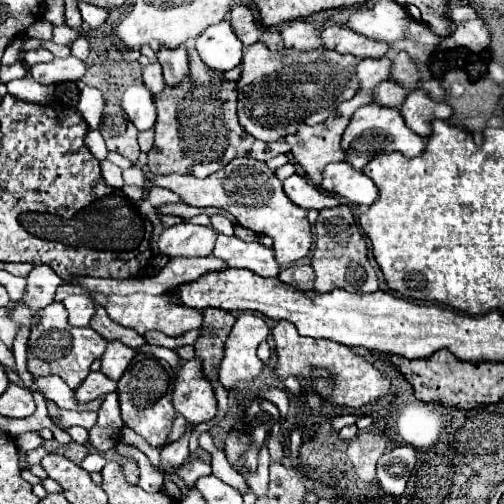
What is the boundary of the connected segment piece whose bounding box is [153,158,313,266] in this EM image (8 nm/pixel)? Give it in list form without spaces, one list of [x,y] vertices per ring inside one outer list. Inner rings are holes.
[[[233,158],[223,170],[203,180],[195,176],[169,174],[169,176],[155,176],[153,184],[173,190],[189,206],[199,206],[199,208],[215,206],[227,210],[243,228],[249,228],[259,236],[269,236],[273,240],[275,260],[281,266],[291,266],[309,254],[313,234],[311,234],[311,224],[307,222],[307,210],[295,206],[285,196],[283,182],[275,176],[275,170],[267,168],[265,162],[253,158]]]

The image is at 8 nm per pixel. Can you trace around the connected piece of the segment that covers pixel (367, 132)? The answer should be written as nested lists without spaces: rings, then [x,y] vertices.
[[[375,102],[359,108],[351,124],[347,126],[343,134],[343,150],[347,152],[345,160],[355,166],[355,170],[361,170],[367,162],[371,162],[375,156],[383,152],[401,152],[405,156],[419,156],[425,150],[425,138],[419,138],[407,124],[403,122],[403,114],[399,114],[399,108],[389,108],[389,106],[375,106]]]

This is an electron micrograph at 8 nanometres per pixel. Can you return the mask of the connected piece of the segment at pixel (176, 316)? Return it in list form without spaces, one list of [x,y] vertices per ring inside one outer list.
[[[131,294],[131,296],[109,296],[107,302],[107,314],[113,322],[131,328],[139,334],[145,334],[147,330],[159,330],[167,336],[179,336],[187,330],[195,330],[201,324],[199,310],[185,308],[173,302],[167,302],[163,296],[151,296],[151,294]]]

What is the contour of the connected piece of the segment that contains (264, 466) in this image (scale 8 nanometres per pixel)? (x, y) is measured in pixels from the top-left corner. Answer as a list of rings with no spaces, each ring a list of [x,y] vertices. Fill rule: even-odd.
[[[263,444],[261,450],[259,450],[257,470],[255,472],[243,472],[243,478],[257,496],[267,494],[267,484],[269,484],[269,452],[267,452],[267,444]]]

